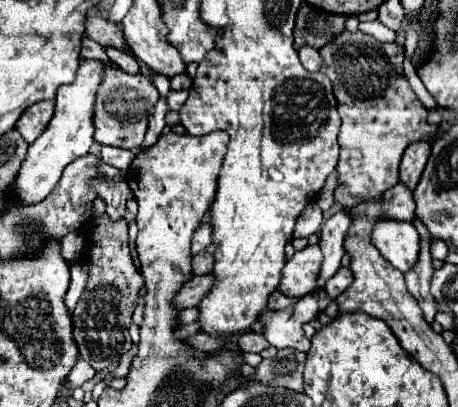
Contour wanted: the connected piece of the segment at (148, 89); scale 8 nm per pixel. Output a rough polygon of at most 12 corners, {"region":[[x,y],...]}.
{"region":[[106,67],[94,141],[140,147],[160,93],[146,75]]}

